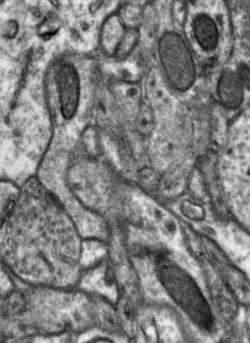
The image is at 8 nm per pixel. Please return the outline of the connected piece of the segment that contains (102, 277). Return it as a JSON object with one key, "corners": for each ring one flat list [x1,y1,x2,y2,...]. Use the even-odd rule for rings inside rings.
{"corners":[[107,258,91,269,83,271,75,289,90,296,100,296,115,306,121,293,116,281,108,281,109,268,110,261]]}

